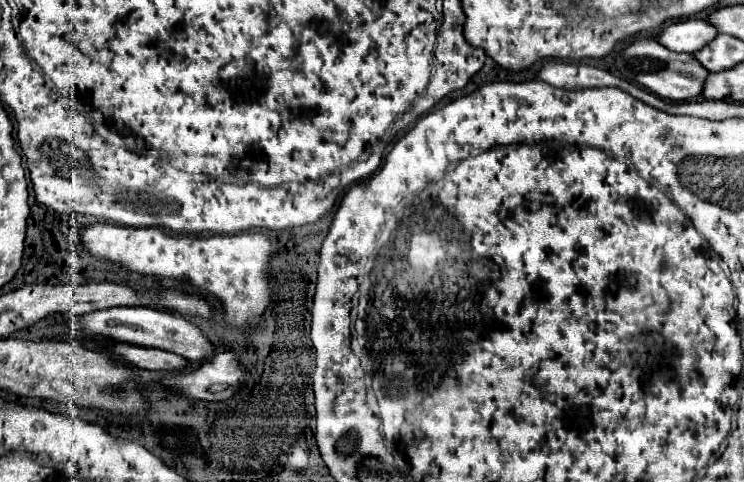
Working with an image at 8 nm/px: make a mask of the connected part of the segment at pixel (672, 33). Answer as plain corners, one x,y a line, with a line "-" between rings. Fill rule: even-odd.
687,19
665,27
655,39
671,51
695,53
703,49
703,45
707,45
711,39
715,39
715,35
715,27
711,27
707,21

